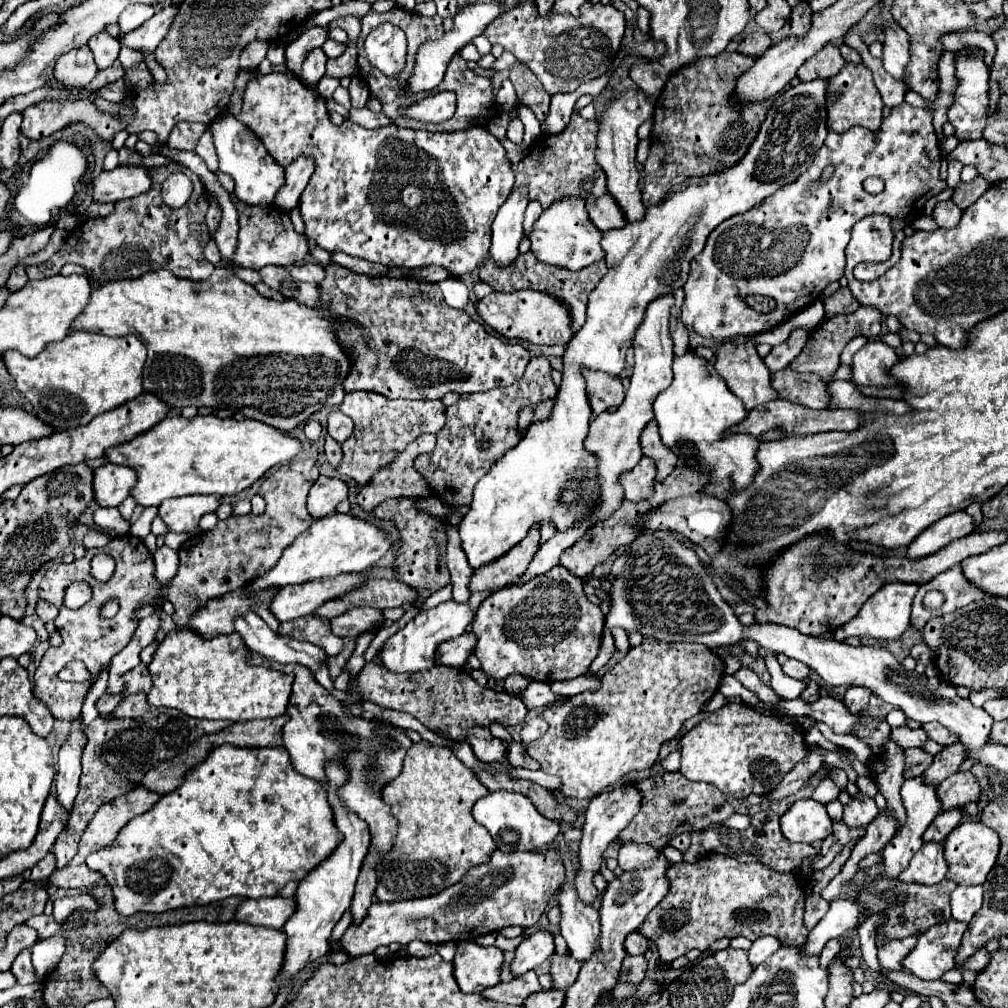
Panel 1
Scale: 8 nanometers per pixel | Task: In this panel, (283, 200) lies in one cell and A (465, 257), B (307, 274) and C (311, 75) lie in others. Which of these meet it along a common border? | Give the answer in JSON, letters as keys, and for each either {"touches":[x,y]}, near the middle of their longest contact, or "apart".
{"A":{"touches":[309,178]},"B":"apart","C":"apart"}

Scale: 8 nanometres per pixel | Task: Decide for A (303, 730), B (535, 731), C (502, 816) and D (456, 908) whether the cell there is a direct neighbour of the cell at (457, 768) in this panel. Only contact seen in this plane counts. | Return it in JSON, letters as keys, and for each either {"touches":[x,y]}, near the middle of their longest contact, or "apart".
{"A":{"touches":[391,815]},"B":"apart","C":{"touches":[480,823]},"D":{"touches":[442,889]}}

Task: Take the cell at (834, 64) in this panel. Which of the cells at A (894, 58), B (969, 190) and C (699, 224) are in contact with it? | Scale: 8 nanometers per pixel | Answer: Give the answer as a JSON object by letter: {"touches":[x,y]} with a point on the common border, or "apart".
{"A":"apart","B":"apart","C":{"touches":[813,80]}}

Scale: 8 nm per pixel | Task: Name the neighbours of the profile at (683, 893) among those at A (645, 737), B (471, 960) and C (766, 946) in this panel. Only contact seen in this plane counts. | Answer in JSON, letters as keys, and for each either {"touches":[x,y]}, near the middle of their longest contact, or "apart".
{"A":"apart","B":"apart","C":{"touches":[769,935]}}

